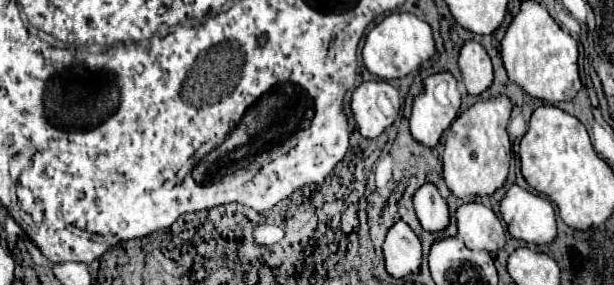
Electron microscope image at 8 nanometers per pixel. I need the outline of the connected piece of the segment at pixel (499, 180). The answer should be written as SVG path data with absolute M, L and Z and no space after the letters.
M492 97L488 101L474 103L464 111L446 131L444 147L444 181L458 199L484 197L498 191L510 173L510 137L506 125L512 113L508 97Z

